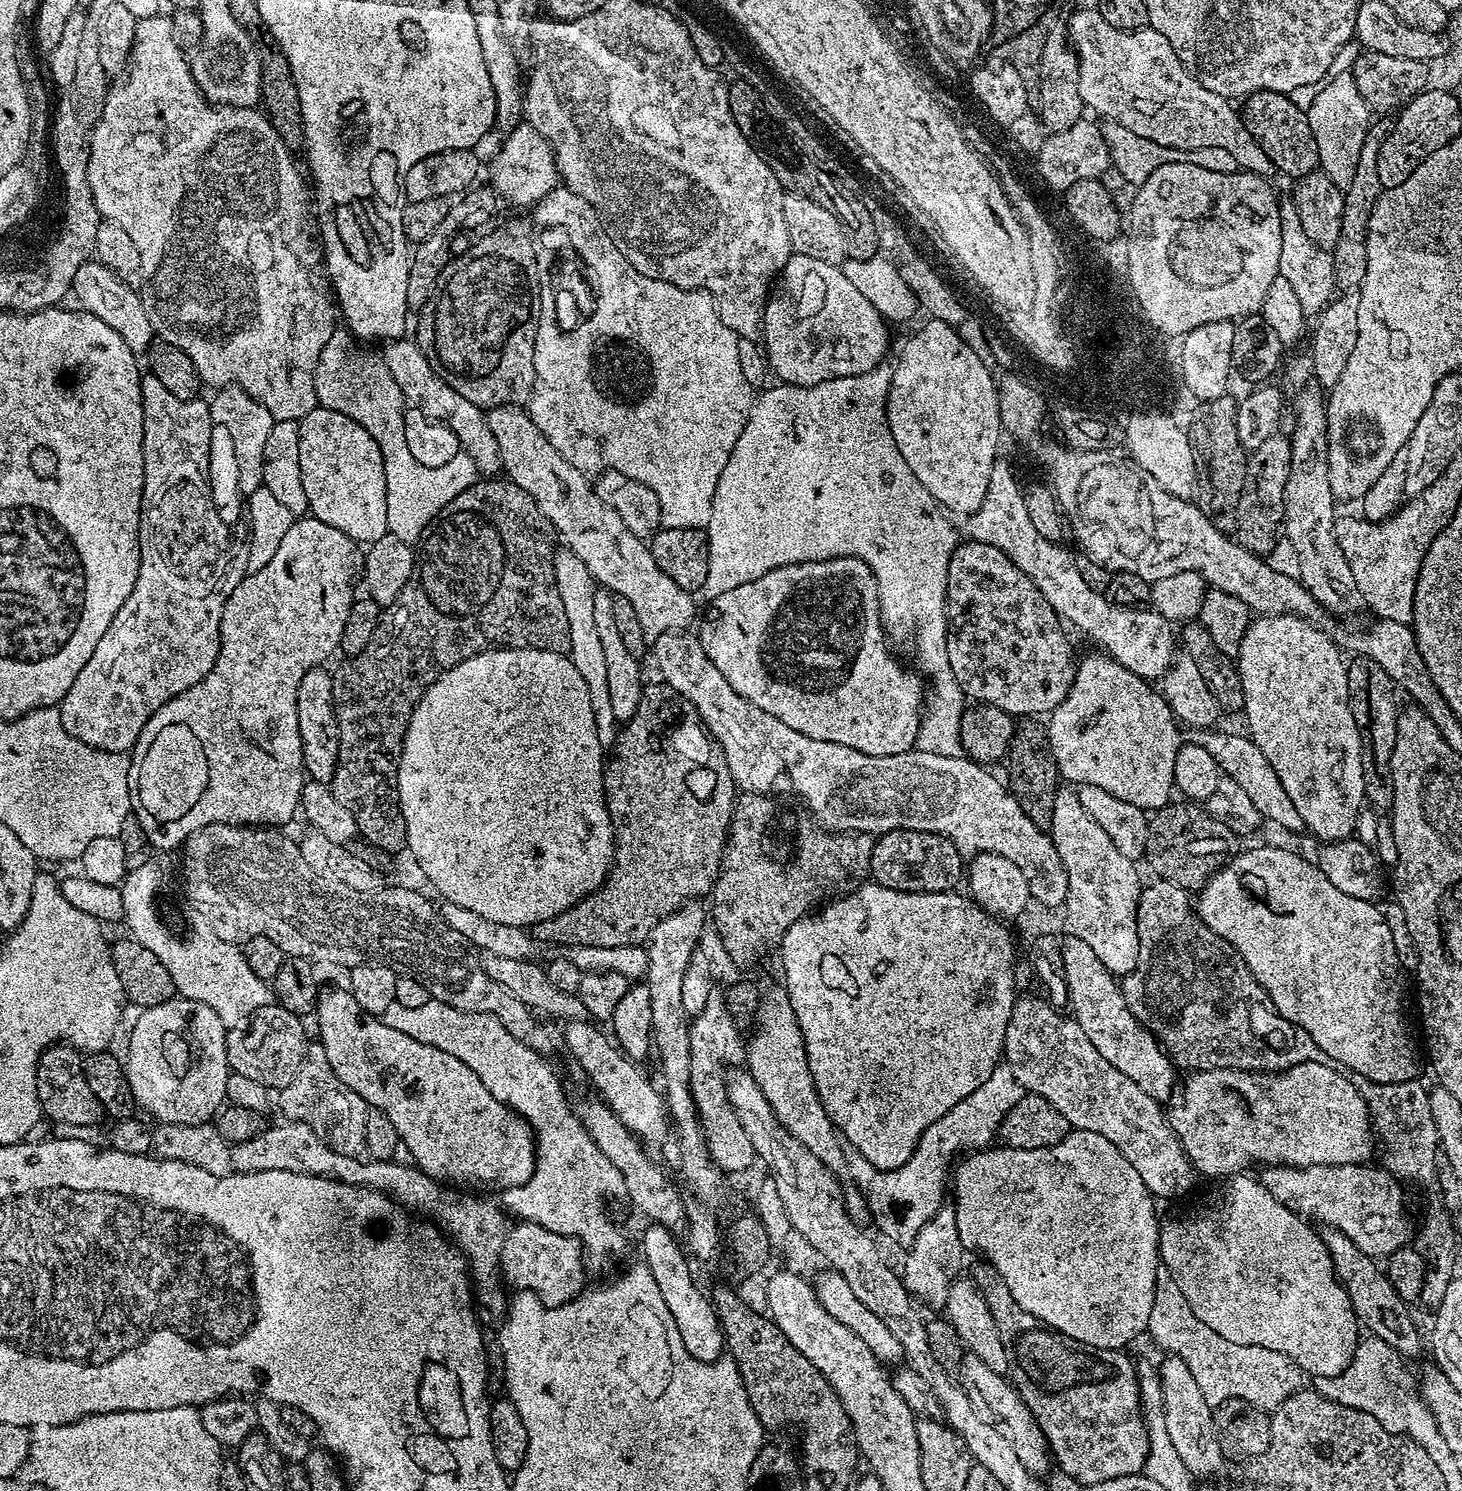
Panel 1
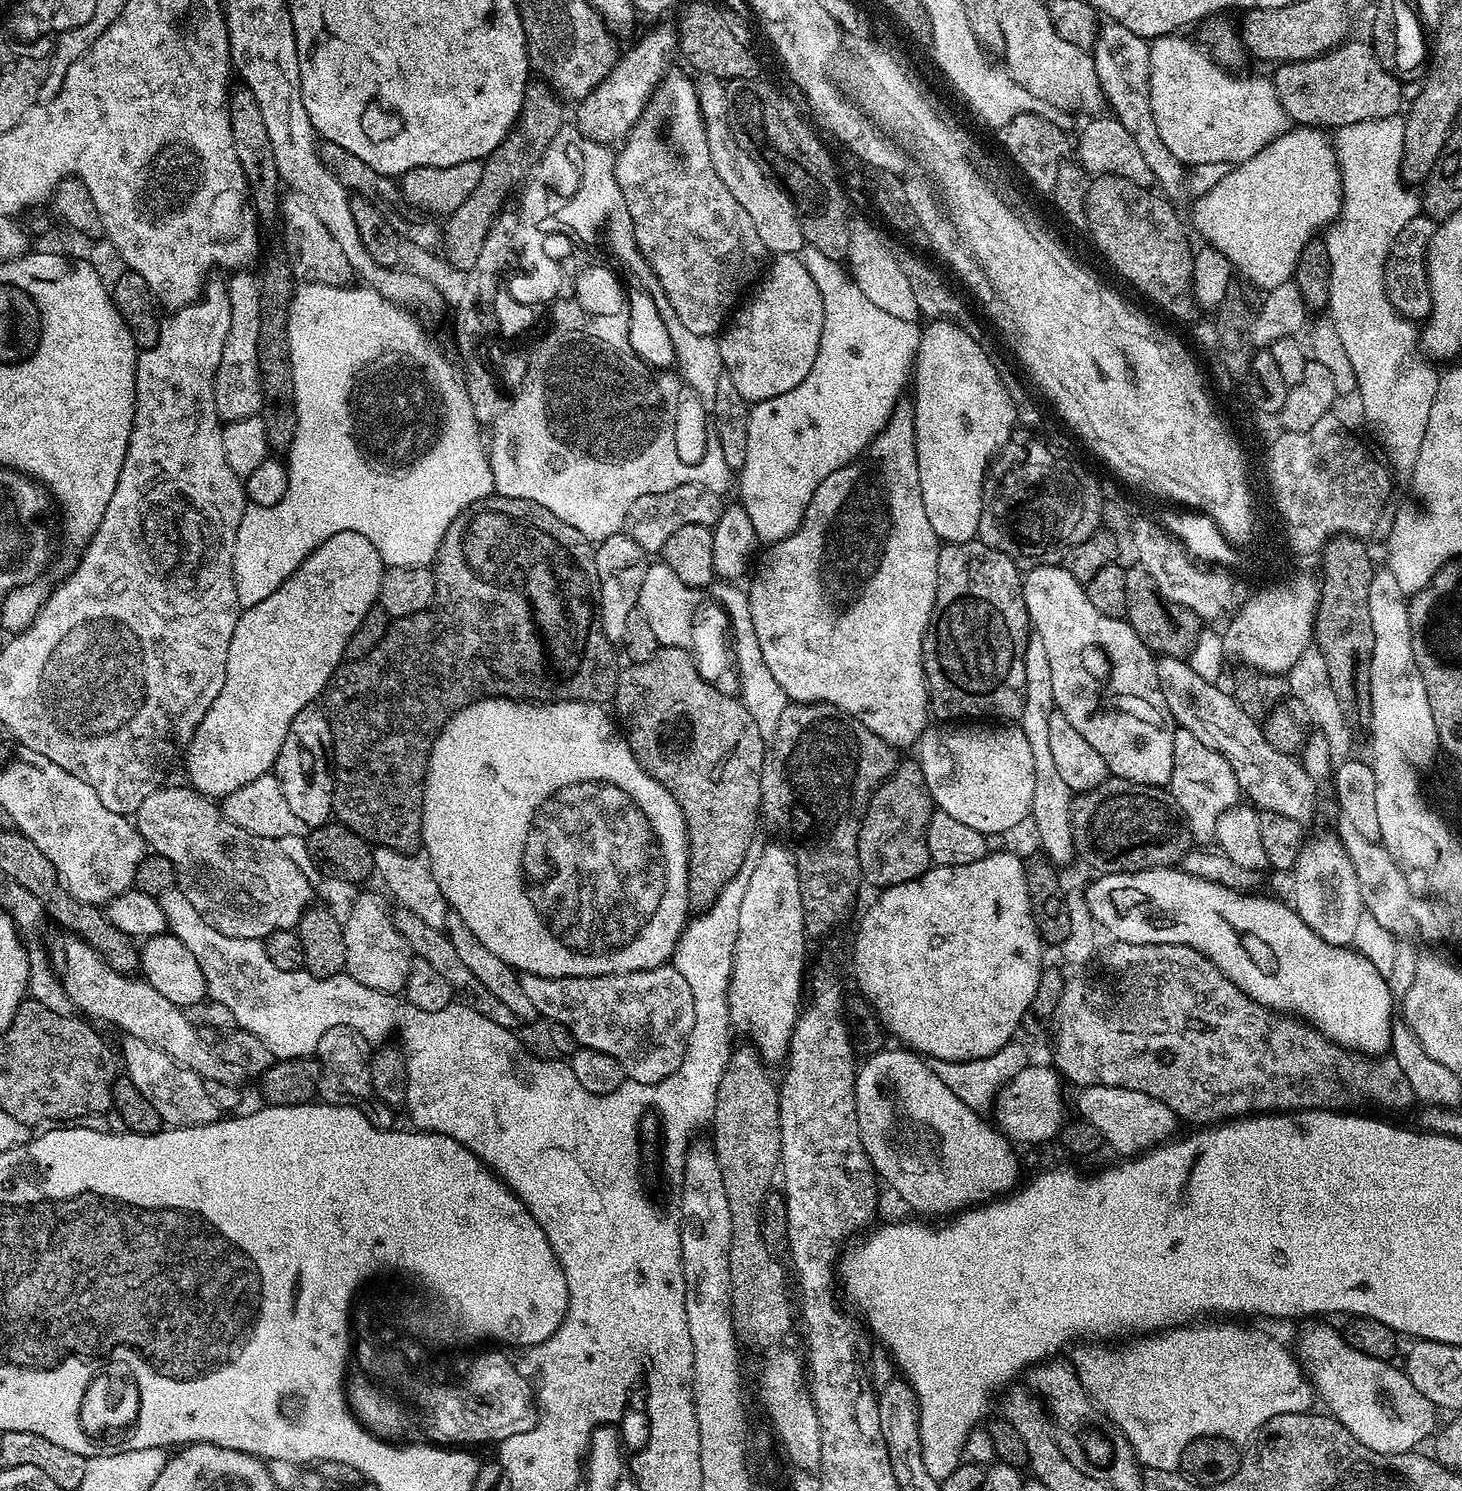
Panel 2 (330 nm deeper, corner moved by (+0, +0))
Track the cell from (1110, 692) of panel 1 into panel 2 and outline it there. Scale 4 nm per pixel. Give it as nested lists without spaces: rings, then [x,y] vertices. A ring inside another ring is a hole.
[[[1043,564],[1037,568],[1029,568],[1022,583],[1024,585],[1024,601],[1028,611],[1028,623],[1034,629],[1034,635],[1042,638],[1044,647],[1048,651],[1050,683],[1054,685],[1054,702],[1058,711],[1066,714],[1070,726],[1074,726],[1074,730],[1078,730],[1078,734],[1082,734],[1082,738],[1086,738],[1086,742],[1090,742],[1090,746],[1094,746],[1094,750],[1098,750],[1098,754],[1102,754],[1111,775],[1120,776],[1135,784],[1149,784],[1155,788],[1167,785],[1170,774],[1174,770],[1174,734],[1178,725],[1166,706],[1166,698],[1162,698],[1158,670],[1156,669],[1157,657],[1145,646],[1142,638],[1138,638],[1138,634],[1129,626],[1127,619],[1110,618],[1106,614],[1101,614],[1090,603],[1090,598],[1086,598],[1084,584],[1075,580],[1060,564]]]

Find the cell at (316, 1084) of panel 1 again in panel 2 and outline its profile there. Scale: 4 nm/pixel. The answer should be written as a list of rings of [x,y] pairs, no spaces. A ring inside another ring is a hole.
[[[330,1026],[326,1034],[318,1042],[314,1053],[315,1059],[320,1061],[320,1090],[318,1093],[321,1101],[329,1104],[350,1104],[362,1110],[363,1116],[372,1125],[381,1130],[393,1127],[396,1116],[391,1107],[377,1100],[372,1095],[372,1083],[370,1082],[370,1045],[358,1030],[351,1026]]]

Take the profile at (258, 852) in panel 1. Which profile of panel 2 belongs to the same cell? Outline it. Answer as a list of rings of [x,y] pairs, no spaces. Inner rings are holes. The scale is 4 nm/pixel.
[[[161,786],[138,806],[134,814],[136,829],[140,831],[145,845],[155,855],[170,858],[176,871],[176,884],[190,898],[194,910],[214,930],[239,940],[263,940],[278,930],[292,930],[299,925],[312,900],[313,881],[304,877],[287,852],[283,852],[277,841],[250,834],[234,826],[223,814],[221,807],[211,799],[197,794],[191,787],[168,788]]]

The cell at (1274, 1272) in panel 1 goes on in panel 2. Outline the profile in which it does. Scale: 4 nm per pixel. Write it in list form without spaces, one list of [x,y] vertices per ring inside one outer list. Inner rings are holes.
[[[1312,1322],[1300,1336],[1300,1352],[1298,1359],[1305,1376],[1312,1381],[1317,1397],[1324,1399],[1324,1404],[1332,1419],[1337,1420],[1362,1446],[1374,1450],[1378,1454],[1393,1456],[1403,1452],[1413,1451],[1424,1439],[1431,1437],[1437,1431],[1436,1415],[1438,1409],[1431,1404],[1410,1382],[1407,1371],[1403,1367],[1395,1368],[1395,1363],[1378,1358],[1370,1358],[1370,1354],[1362,1354],[1354,1350],[1344,1340],[1339,1331],[1331,1328],[1328,1322]]]

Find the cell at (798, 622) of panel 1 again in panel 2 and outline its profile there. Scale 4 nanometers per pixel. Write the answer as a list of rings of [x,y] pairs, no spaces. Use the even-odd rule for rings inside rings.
[[[901,399],[888,425],[883,428],[866,445],[863,452],[846,466],[834,470],[834,474],[821,482],[818,490],[810,498],[806,506],[806,514],[802,522],[790,534],[781,540],[773,540],[759,557],[754,571],[751,573],[752,585],[746,591],[750,598],[750,618],[754,622],[754,634],[758,634],[758,646],[762,646],[762,658],[766,658],[766,666],[770,674],[778,681],[778,686],[788,695],[789,701],[798,704],[832,704],[847,716],[853,716],[866,730],[874,730],[878,738],[891,744],[897,750],[903,750],[917,743],[925,728],[929,727],[930,701],[928,699],[928,683],[924,673],[922,658],[922,642],[930,622],[930,614],[934,606],[934,598],[938,590],[938,554],[942,542],[934,534],[934,526],[930,526],[930,518],[926,518],[926,505],[922,503],[922,486],[918,482],[918,454],[914,442],[914,410],[912,400]]]

